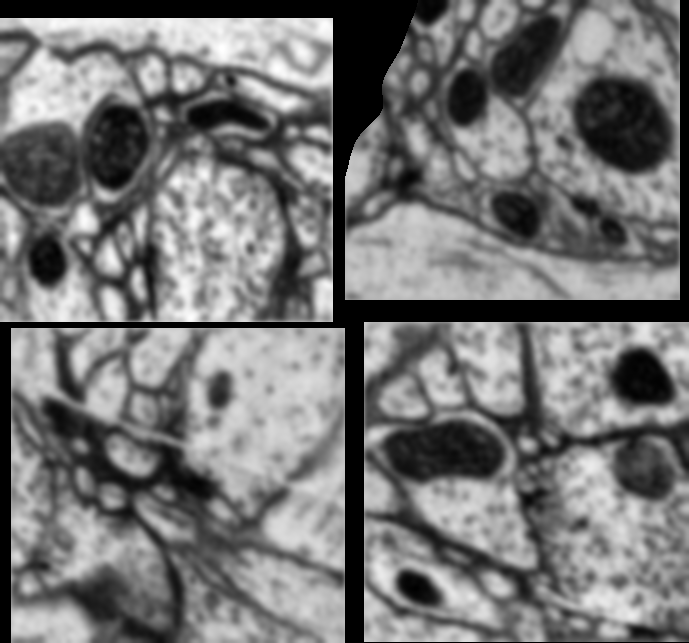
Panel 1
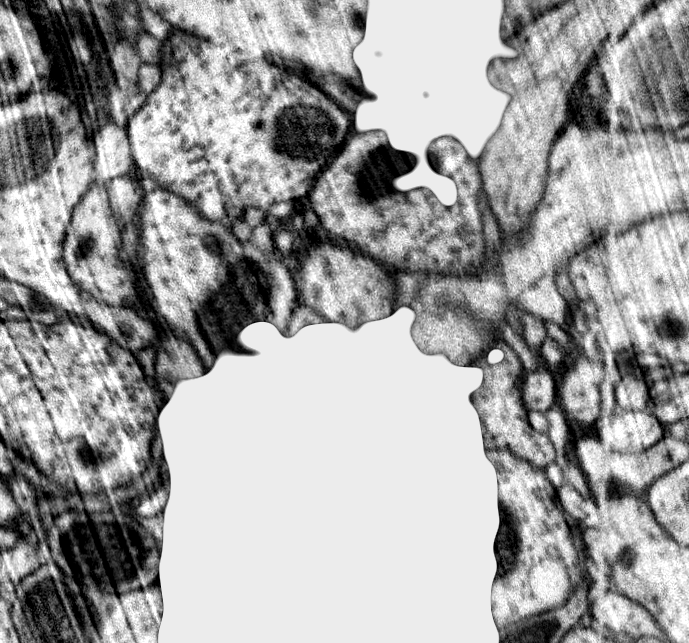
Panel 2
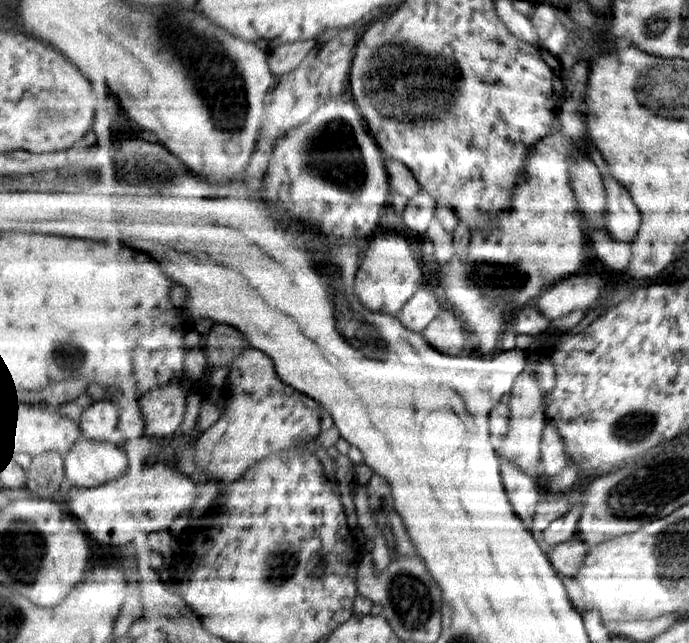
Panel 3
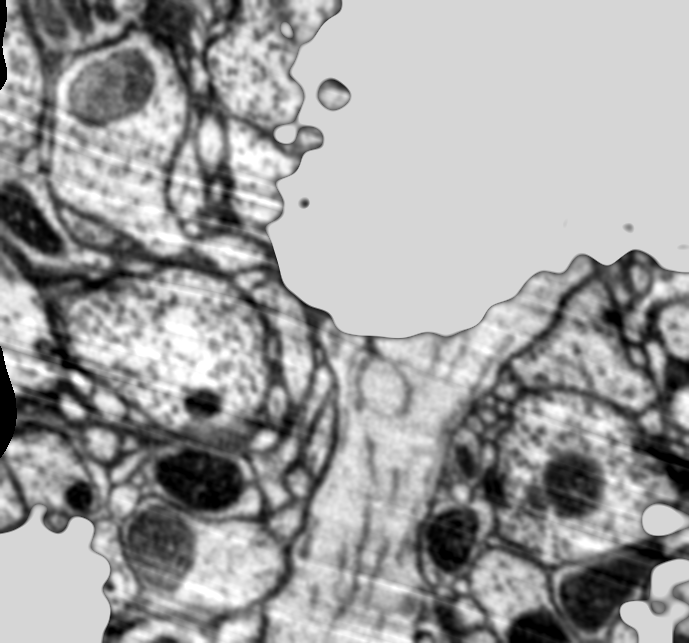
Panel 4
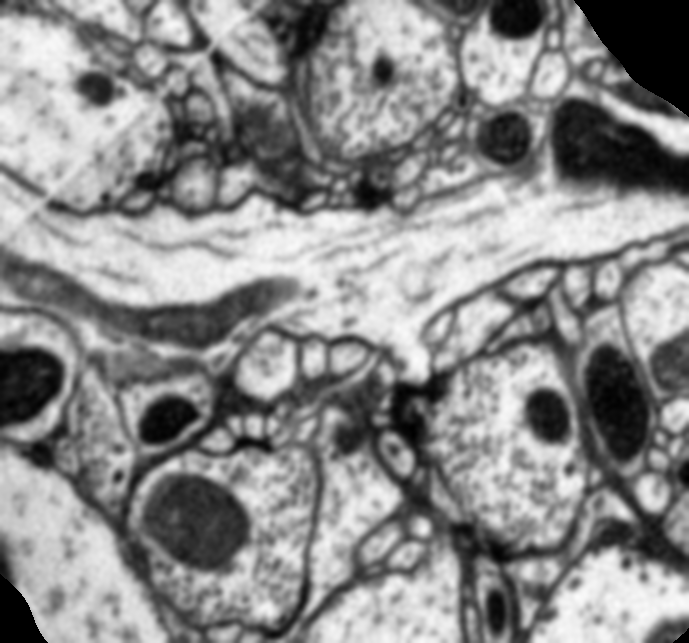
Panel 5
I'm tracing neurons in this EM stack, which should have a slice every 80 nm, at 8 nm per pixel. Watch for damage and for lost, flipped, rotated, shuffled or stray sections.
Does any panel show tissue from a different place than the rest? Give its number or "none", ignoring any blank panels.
none

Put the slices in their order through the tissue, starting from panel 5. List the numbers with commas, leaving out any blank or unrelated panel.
5, 3, 4, 2, 1

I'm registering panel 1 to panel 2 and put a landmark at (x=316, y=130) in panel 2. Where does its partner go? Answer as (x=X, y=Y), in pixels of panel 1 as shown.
(x=647, y=463)

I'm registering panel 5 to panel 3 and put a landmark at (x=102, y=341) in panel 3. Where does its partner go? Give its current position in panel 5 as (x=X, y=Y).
(x=107, y=118)

